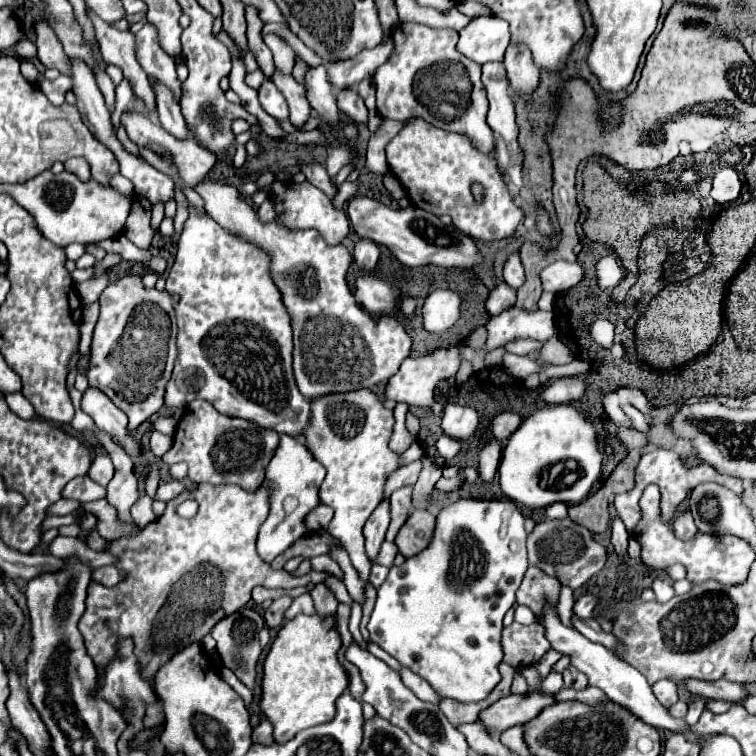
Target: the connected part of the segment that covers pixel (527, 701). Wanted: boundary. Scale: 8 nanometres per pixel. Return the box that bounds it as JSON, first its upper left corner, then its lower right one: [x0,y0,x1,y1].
[481,691,555,733]

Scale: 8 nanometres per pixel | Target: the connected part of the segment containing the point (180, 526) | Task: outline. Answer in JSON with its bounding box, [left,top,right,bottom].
[79,481,331,683]

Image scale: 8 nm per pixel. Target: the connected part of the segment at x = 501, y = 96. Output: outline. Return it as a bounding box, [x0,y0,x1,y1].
[481,61,521,165]

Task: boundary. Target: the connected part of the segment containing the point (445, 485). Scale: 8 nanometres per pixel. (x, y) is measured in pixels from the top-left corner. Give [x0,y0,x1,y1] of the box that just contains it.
[437,469,465,491]

